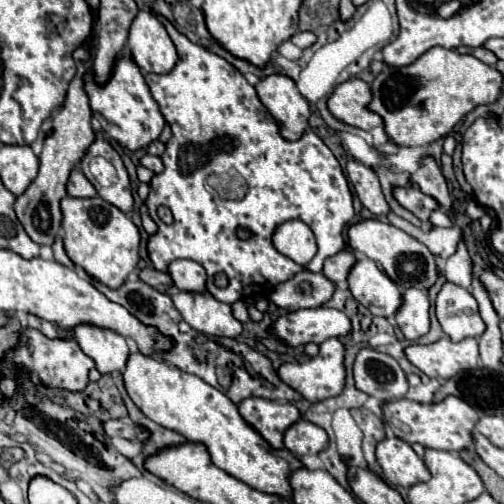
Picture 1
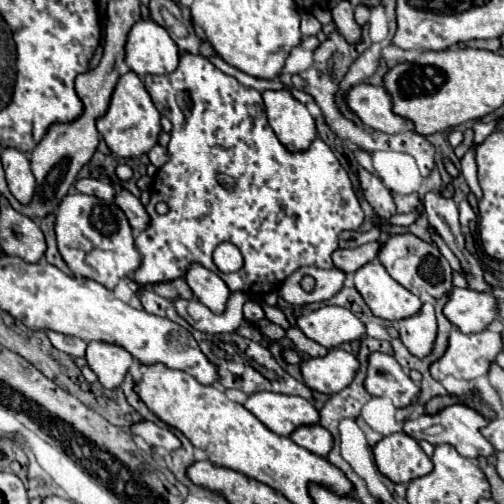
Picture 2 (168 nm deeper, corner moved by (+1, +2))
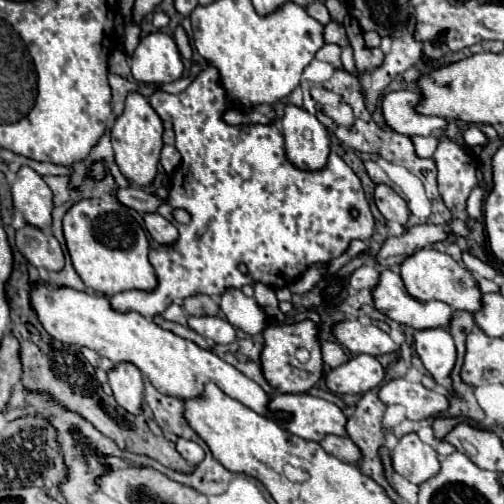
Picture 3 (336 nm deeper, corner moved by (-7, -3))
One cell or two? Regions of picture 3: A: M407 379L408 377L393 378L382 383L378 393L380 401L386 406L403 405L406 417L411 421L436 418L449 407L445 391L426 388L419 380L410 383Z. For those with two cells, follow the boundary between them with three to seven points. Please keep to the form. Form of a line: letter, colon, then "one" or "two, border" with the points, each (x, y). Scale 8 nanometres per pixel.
A: one

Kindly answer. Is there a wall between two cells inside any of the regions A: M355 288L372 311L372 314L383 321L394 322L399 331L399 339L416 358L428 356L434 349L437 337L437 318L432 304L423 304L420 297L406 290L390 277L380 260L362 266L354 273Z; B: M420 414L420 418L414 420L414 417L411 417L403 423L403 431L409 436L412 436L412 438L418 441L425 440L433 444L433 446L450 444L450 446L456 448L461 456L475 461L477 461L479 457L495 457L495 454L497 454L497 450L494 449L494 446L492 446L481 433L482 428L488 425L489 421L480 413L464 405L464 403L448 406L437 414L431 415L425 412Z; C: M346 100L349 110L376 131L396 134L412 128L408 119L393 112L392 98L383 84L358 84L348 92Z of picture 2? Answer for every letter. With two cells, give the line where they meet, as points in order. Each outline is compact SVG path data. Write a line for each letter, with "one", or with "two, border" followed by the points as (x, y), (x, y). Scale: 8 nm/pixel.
A: two, border (423, 304), (414, 315), (409, 315), (394, 322)
B: one
C: one

